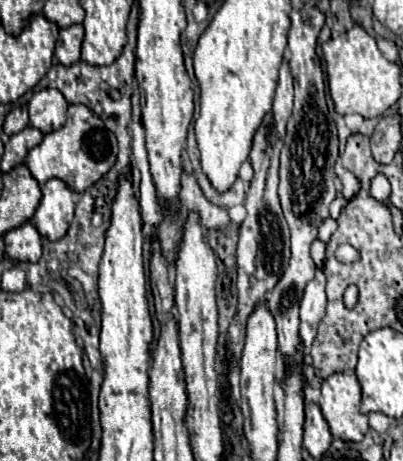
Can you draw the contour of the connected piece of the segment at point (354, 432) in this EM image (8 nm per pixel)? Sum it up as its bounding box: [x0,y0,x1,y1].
[320,372,368,442]

